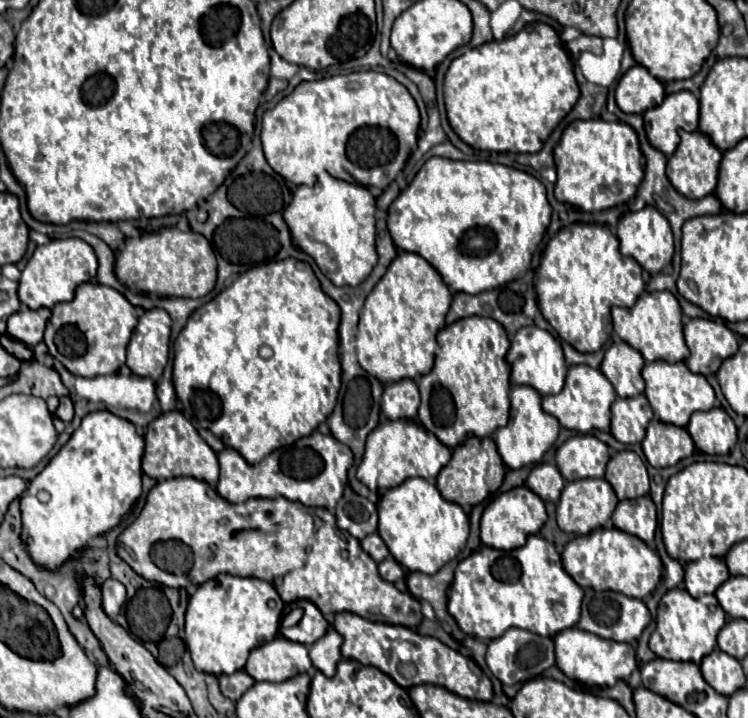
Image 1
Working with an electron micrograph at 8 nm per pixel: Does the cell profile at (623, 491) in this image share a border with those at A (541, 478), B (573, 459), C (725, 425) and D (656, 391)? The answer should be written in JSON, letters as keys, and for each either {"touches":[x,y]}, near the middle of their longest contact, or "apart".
{"A":"apart","B":{"touches":[606,465]},"C":"apart","D":"apart"}

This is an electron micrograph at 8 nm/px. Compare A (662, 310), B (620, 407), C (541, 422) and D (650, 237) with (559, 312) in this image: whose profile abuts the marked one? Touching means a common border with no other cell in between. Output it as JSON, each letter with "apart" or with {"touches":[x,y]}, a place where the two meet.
{"A":{"touches":[621,306]},"B":"apart","C":"apart","D":{"touches":[627,255]}}

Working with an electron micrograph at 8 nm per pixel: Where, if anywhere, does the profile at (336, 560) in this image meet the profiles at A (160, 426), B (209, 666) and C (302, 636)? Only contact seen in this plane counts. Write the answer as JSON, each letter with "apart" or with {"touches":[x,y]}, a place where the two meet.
{"A":{"touches":[188,476]},"B":{"touches":[249,576]},"C":{"touches":[315,606]}}

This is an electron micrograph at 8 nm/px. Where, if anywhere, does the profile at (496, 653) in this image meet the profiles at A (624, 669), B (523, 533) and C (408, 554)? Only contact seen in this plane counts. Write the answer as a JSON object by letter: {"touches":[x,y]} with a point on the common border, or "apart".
{"A":{"touches":[554,650]},"B":"apart","C":"apart"}

